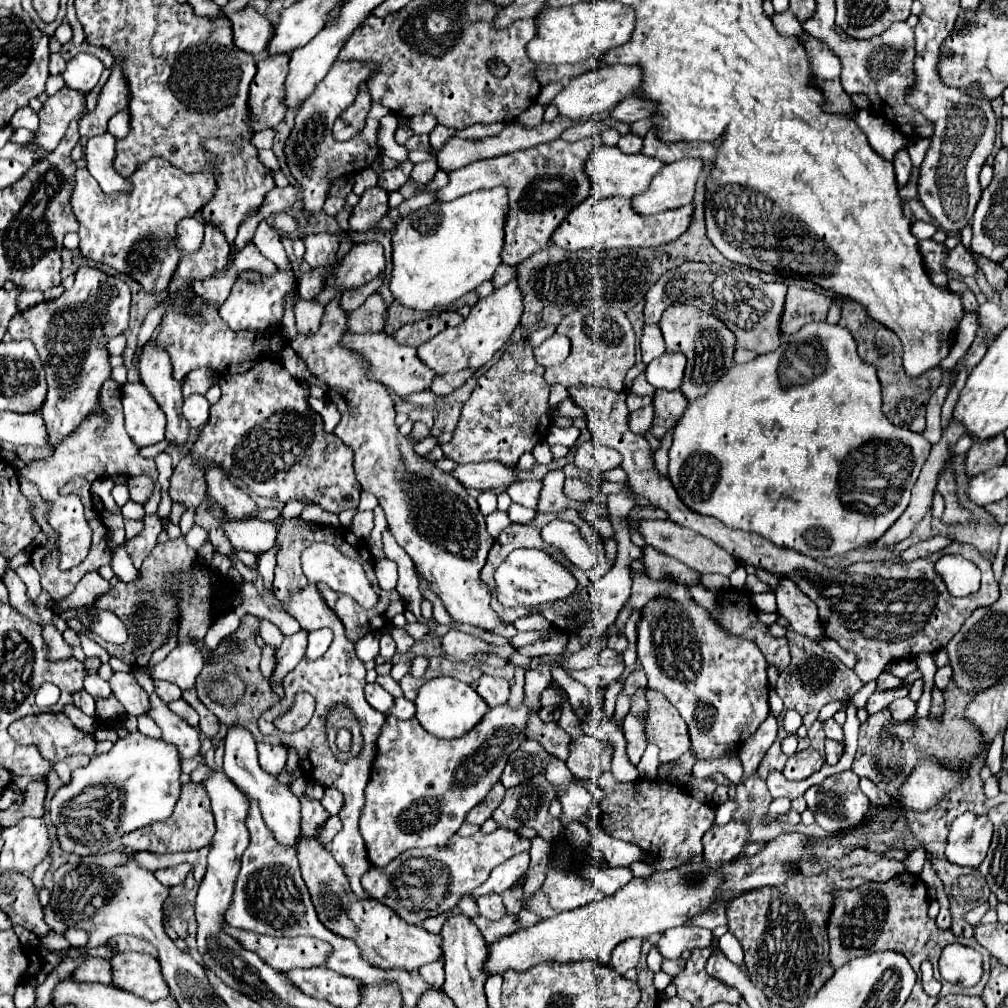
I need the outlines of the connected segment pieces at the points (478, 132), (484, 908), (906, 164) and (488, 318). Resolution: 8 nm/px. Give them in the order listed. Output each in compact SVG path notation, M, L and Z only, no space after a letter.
M473 124L465 130L459 130L457 136L469 138L469 140L479 140L479 138L485 138L485 136L497 136L503 128L505 128L505 124Z
M485 894L477 900L479 912L481 916L489 918L489 920L501 920L507 916L507 908L503 906L503 900L499 894Z
M899 150L893 164L895 164L897 186L903 188L903 186L909 182L909 178L911 178L911 168L913 168L913 164L911 164L911 160L909 160L909 154L907 154L905 150Z
M509 282L503 288L495 290L491 296L479 300L471 314L463 320L463 324L455 328L447 328L439 332L429 342L421 344L417 348L417 356L421 362L425 362L435 374L447 374L447 372L459 372L463 368L467 370L479 370L485 362L493 358L493 354L509 340L513 330L519 324L523 312L523 296L517 286L517 282Z

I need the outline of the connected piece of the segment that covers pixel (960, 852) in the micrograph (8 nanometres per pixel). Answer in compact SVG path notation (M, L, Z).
M965 812L951 824L945 846L945 858L957 866L977 868L987 856L991 836L993 824L987 816Z

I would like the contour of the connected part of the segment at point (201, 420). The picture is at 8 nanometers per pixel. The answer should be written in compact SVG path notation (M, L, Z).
M191 394L183 402L183 418L189 422L191 428L201 428L209 420L209 402L201 394Z

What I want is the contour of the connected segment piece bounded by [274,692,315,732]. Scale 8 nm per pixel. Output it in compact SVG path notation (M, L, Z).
M299 692L295 696L293 706L283 716L276 718L274 724L281 732L297 732L311 720L313 710L315 710L313 696L307 692Z

